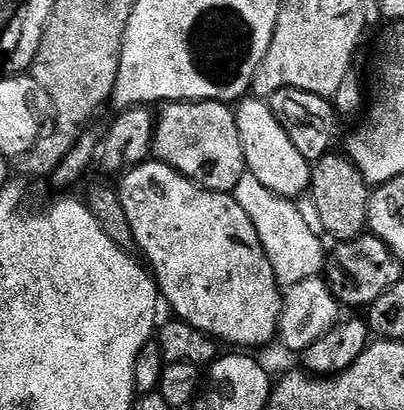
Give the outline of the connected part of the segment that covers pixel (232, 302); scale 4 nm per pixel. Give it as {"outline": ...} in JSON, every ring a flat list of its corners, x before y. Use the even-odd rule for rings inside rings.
{"outline":[[159,161,139,163,123,172,120,181,118,190,126,221,134,233,139,254,148,258,147,266,163,302,165,299,172,306,171,314,221,344,233,343,236,349,264,347,271,339,273,342,278,335,282,288,262,249,262,241,258,241,258,229,246,217,246,209,238,205,235,194,208,191]]}

